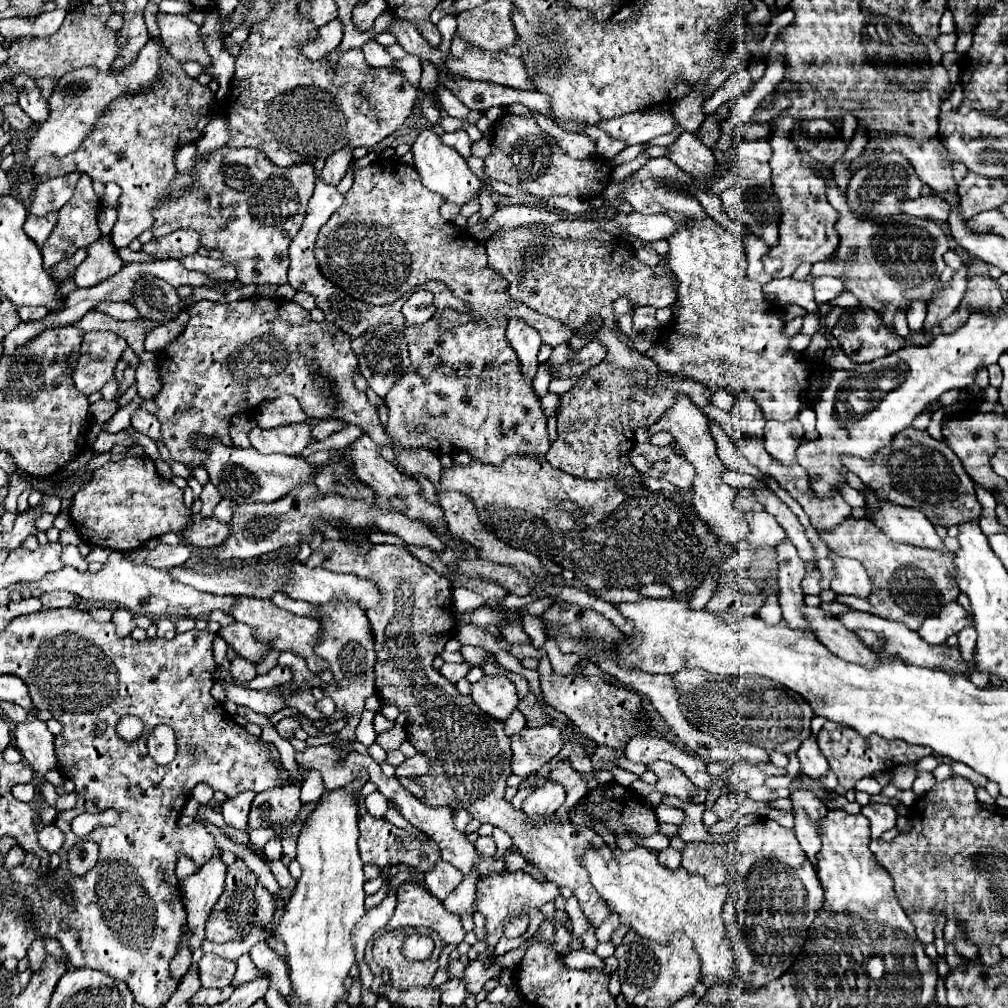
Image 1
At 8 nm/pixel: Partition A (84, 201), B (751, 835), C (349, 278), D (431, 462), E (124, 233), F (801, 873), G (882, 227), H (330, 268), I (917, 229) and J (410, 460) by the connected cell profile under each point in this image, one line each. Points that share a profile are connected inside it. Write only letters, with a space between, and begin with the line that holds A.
A
B F
C H
D J
E
G I

